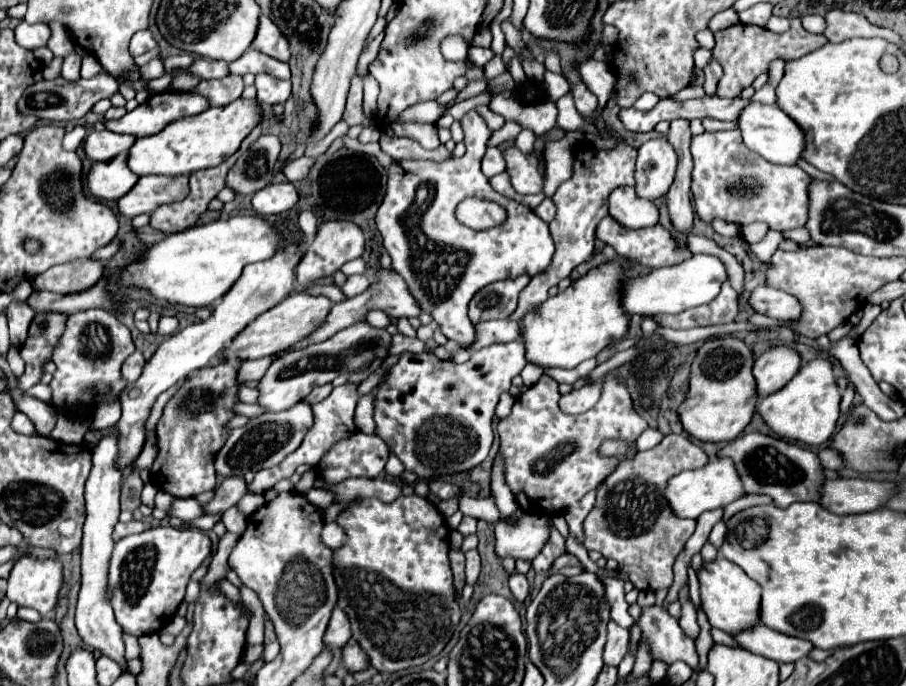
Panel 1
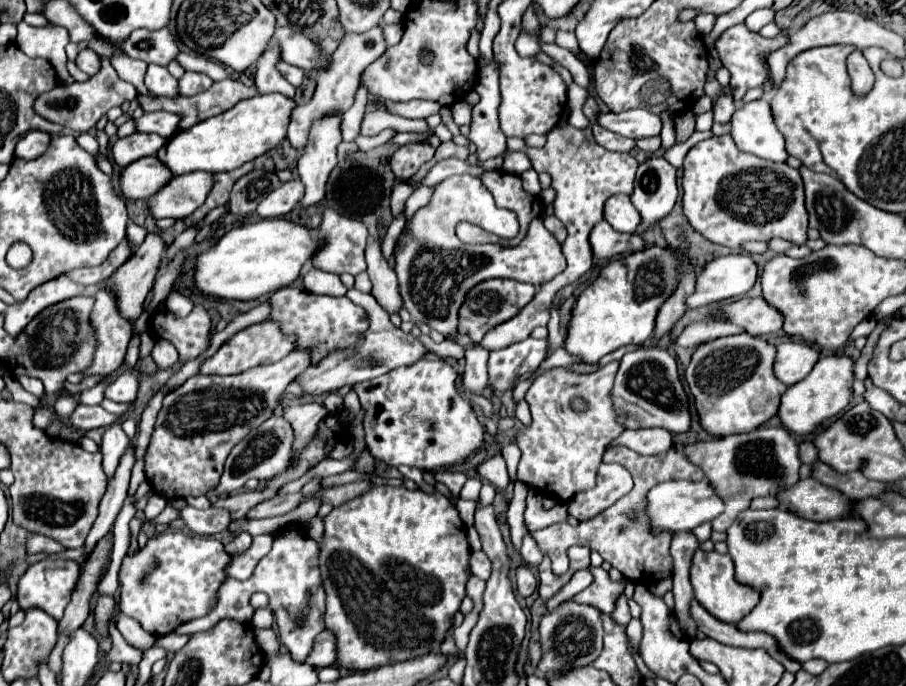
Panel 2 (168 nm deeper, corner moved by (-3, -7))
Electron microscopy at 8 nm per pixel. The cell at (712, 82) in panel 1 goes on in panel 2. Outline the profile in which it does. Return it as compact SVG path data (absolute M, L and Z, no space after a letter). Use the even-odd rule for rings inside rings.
M720 90L718 98L714 102L714 122L728 122L732 118L734 110L736 110L734 100L724 90Z

